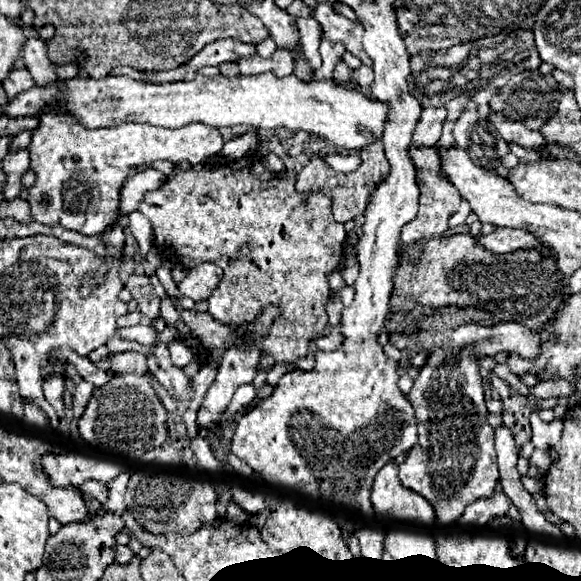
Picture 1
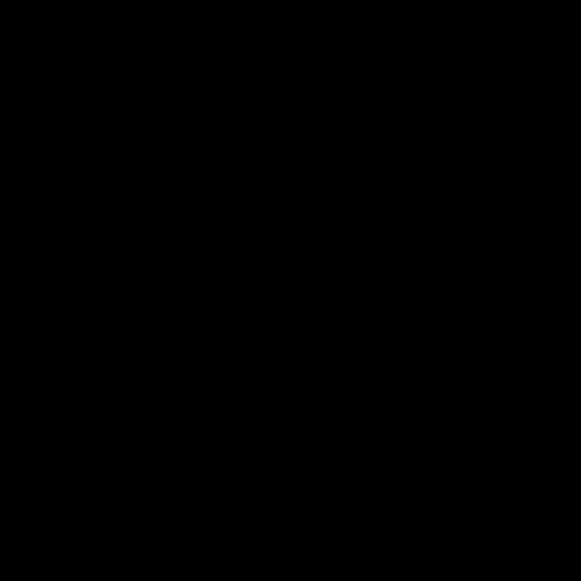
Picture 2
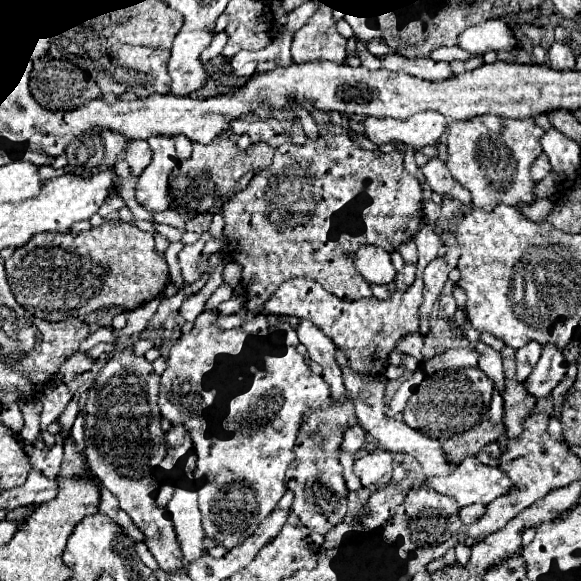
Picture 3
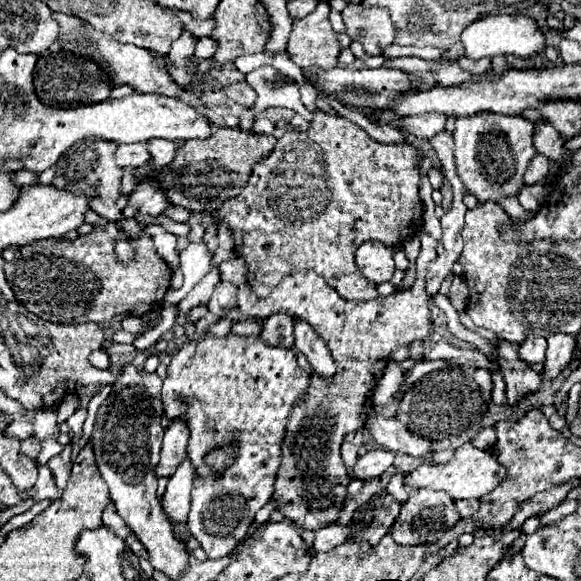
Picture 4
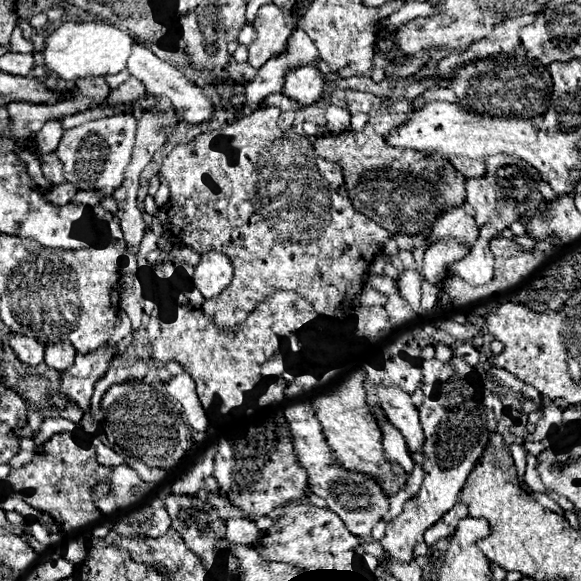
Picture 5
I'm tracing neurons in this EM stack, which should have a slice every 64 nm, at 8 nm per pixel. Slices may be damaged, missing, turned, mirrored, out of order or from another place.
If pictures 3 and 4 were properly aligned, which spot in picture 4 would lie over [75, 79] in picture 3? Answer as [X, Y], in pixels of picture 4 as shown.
[75, 76]

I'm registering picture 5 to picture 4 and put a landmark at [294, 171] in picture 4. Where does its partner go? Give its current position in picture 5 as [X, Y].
[298, 182]

